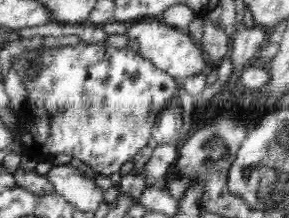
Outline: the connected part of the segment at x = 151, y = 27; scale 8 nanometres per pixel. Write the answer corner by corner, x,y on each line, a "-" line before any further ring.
136,21
129,24
126,35
129,38
129,47
132,51
149,60
155,67
166,71
177,81
181,78
190,79
195,75
207,73
207,63
203,59
204,52
186,30
173,28
165,23

